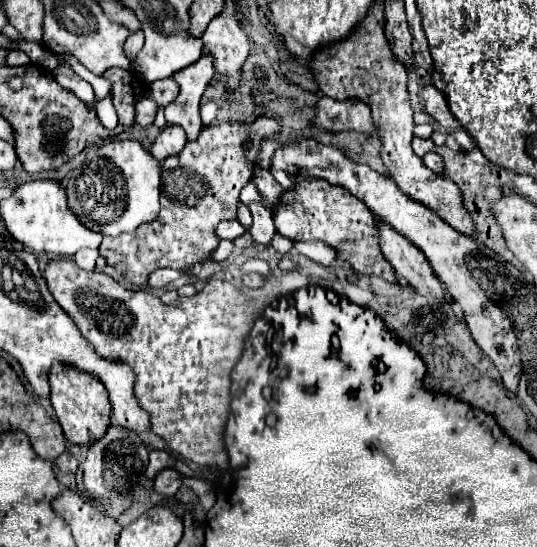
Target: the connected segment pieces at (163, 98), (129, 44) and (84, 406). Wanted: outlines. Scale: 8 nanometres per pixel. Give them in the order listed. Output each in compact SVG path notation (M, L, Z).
M169 78L169 80L157 80L151 86L151 98L159 104L159 106L167 106L171 104L179 94L179 84Z
M141 32L131 34L131 36L127 38L127 42L125 42L125 54L129 56L129 60L133 60L133 58L139 54L141 48L143 48L143 34L141 34Z
M53 364L49 380L51 380L51 406L65 432L65 438L77 446L91 446L101 436L105 436L111 424L111 404L105 386L95 376L87 376L63 364Z

